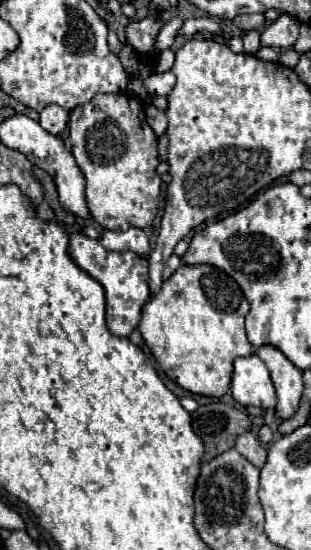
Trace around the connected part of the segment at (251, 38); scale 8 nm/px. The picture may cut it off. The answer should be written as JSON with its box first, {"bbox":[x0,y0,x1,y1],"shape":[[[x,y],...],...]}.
{"bbox":[242,31,260,55],"shape":[[[250,31],[250,33],[244,33],[242,39],[244,39],[244,51],[254,55],[256,49],[260,47],[260,33],[258,31]]]}

